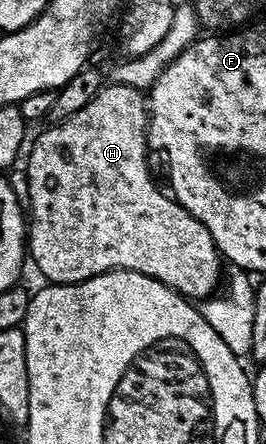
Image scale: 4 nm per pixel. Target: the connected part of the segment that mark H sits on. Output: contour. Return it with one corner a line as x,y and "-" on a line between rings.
111,83
100,89
93,97
93,101
85,105
85,109
73,113
73,117
69,117
64,123
48,126
48,131
43,131
36,137
35,144
31,147
31,156
25,162
31,203
29,206
29,259
30,262
31,259
35,262
36,269
47,278
44,280
51,283
80,283
106,271
136,271
161,281
192,301
202,301
216,294
215,286
219,283
219,287
221,283
221,273
219,277
221,256
219,250
215,248
209,229
205,229
205,225
201,225
201,221
197,221
197,217
190,215
166,190
163,192
155,184
155,179
147,168
147,155
149,156
147,116
144,92
138,91
135,87
126,87
124,83

